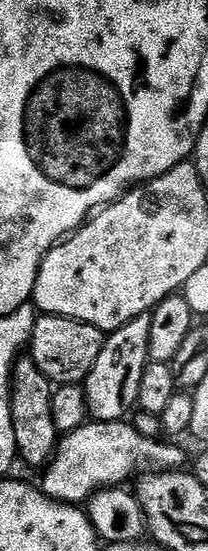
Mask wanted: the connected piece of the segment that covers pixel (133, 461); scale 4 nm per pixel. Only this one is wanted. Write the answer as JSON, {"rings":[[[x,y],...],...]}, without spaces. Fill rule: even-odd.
{"rings":[[[127,420],[117,422],[88,421],[86,426],[77,428],[71,434],[62,435],[61,441],[50,459],[49,465],[42,471],[43,483],[41,489],[55,502],[68,504],[83,504],[98,494],[99,491],[108,488],[119,488],[131,478],[135,469],[139,472],[162,472],[165,470],[177,470],[184,464],[183,450],[179,446],[166,446],[163,440],[146,439],[139,435],[132,423]]]}

